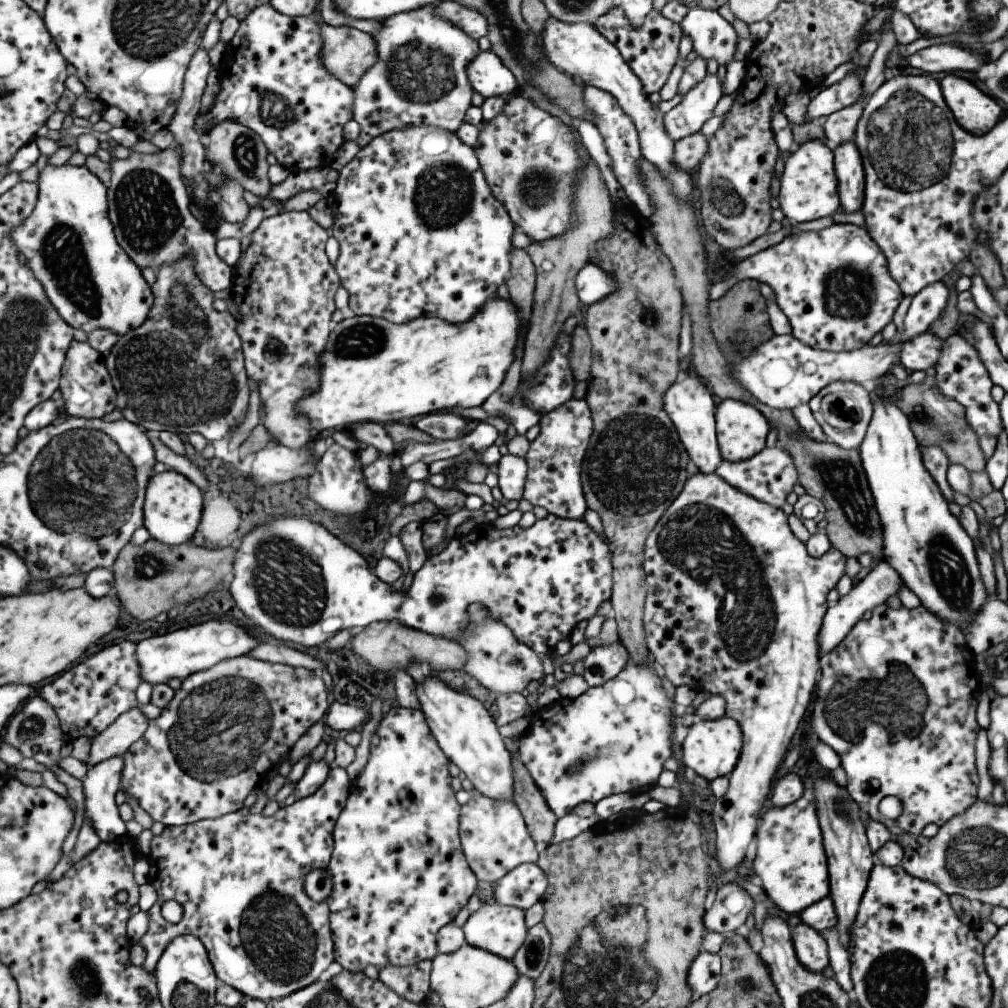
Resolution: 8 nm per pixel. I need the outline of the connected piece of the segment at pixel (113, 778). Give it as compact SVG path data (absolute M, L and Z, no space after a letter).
M122 756L111 757L93 765L86 772L82 780L81 790L83 792L83 815L82 820L93 827L100 841L112 841L115 836L123 835L124 822L119 818L118 807L113 801L113 796L120 788L120 774L123 768Z

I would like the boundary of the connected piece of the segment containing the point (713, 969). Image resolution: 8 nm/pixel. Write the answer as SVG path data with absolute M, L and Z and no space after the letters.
M699 951L691 961L686 974L686 983L695 1000L716 988L720 978L720 956Z

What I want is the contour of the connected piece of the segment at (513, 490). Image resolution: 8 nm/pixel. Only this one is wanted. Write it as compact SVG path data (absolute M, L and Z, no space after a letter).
M505 454L497 463L497 487L505 500L522 498L522 488L526 477L526 462L524 457Z

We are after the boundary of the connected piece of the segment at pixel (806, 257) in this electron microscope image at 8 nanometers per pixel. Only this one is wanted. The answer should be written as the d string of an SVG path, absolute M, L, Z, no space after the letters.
M833 223L829 227L819 231L806 231L797 234L791 233L784 237L779 243L767 247L766 249L737 261L734 264L730 264L730 267L731 271L729 271L729 274L726 275L723 280L717 280L717 282L709 284L709 302L721 298L735 283L741 282L743 279L753 279L758 283L762 282L763 284L767 284L767 286L773 291L773 294L775 294L775 302L777 306L787 317L787 322L789 322L789 326L792 330L791 335L801 342L801 344L807 345L808 347L834 353L858 349L865 345L874 334L880 332L888 322L891 322L891 316L893 316L893 312L895 312L895 308L897 308L900 299L903 298L899 285L896 284L893 277L889 274L884 254L880 251L880 248L875 244L875 241L868 235L868 232L863 227L857 227L850 223Z

